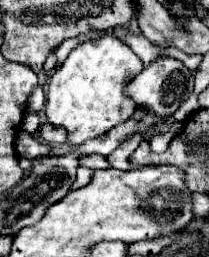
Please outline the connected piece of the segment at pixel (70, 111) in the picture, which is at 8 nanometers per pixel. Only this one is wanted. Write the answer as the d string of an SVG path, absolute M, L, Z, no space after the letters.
M102 33L94 41L76 45L68 59L56 67L48 81L46 117L48 123L68 129L68 143L80 145L104 135L108 129L126 121L134 113L134 101L124 95L128 81L142 69L142 59L114 33Z

